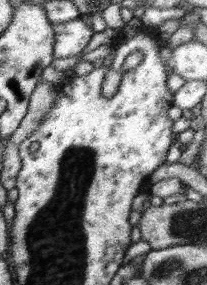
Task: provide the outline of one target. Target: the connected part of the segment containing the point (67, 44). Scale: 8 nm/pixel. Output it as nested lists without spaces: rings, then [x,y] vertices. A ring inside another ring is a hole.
[[[81,17],[58,23],[56,27],[55,58],[65,59],[65,57],[77,56],[85,49],[85,45],[91,40],[93,31],[81,21]]]

